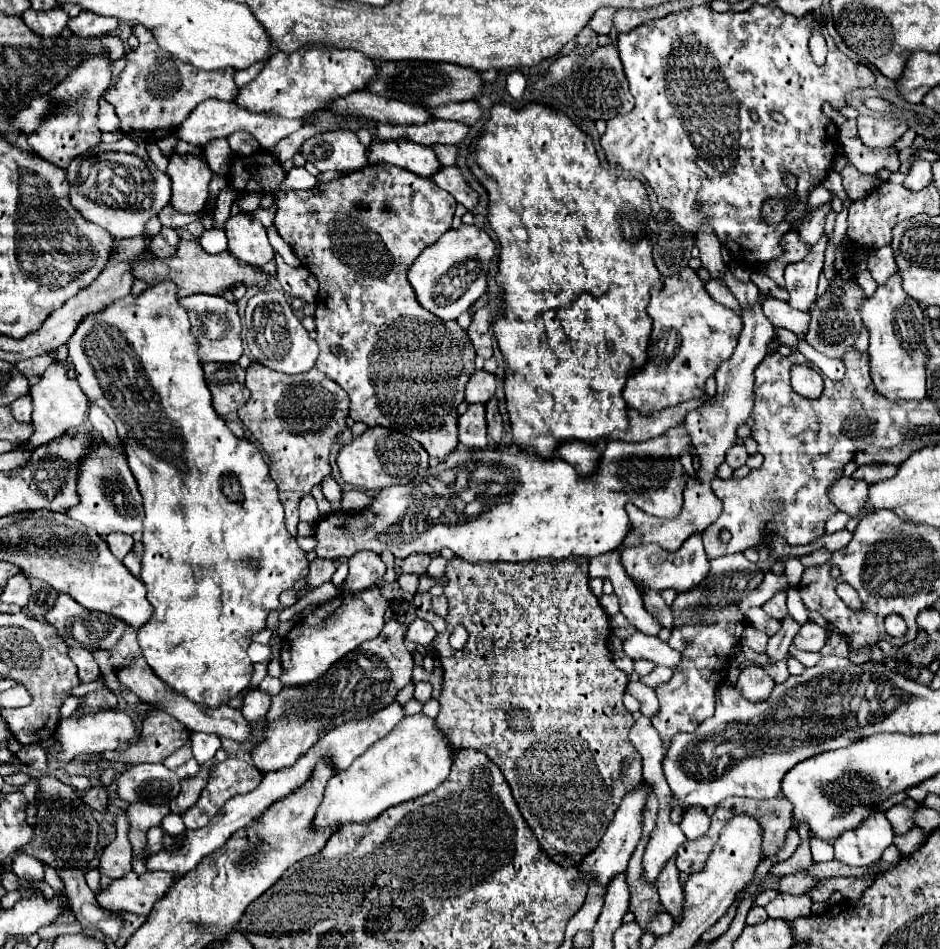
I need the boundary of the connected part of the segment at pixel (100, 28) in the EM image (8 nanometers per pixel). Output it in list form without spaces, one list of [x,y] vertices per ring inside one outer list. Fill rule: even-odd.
[[[81,12],[77,18],[69,20],[71,32],[79,36],[93,36],[93,34],[109,34],[117,28],[117,18],[105,18],[93,12]]]

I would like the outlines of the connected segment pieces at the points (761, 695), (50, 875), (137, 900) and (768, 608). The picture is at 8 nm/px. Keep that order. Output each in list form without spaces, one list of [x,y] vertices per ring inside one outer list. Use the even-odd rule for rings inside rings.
[[[761,666],[743,668],[739,674],[739,680],[737,680],[737,688],[751,702],[759,702],[759,700],[769,698],[773,686],[775,686],[775,682],[771,680],[771,676]]]
[[[44,864],[44,880],[57,894],[65,892],[64,884],[60,879],[58,872],[46,864]]]
[[[129,872],[127,876],[113,880],[107,888],[101,888],[95,898],[103,910],[147,916],[173,882],[175,878],[167,872]]]
[[[777,592],[769,602],[765,602],[765,606],[763,606],[763,610],[769,614],[769,616],[773,616],[773,618],[785,618],[787,616],[787,606],[785,606],[785,594],[781,594],[781,592]]]

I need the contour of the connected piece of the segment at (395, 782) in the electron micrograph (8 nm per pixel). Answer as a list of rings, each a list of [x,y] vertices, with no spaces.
[[[415,714],[415,716],[405,716],[387,736],[385,740],[375,742],[373,748],[369,748],[365,754],[361,754],[347,770],[337,772],[333,778],[329,778],[327,788],[325,788],[325,798],[317,810],[317,816],[313,820],[315,830],[325,830],[325,828],[335,828],[341,830],[341,826],[349,822],[371,822],[373,818],[381,816],[385,810],[391,806],[397,806],[401,802],[413,800],[421,794],[427,794],[435,790],[447,776],[451,768],[451,754],[453,750],[441,736],[441,732],[435,726],[435,720]]]

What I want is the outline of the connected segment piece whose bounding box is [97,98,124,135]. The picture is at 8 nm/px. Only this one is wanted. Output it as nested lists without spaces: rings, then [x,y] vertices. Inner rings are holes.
[[[105,98],[99,100],[99,122],[97,122],[101,132],[111,132],[111,134],[124,135],[119,130],[119,118],[113,110],[113,106],[109,102],[105,102]]]

